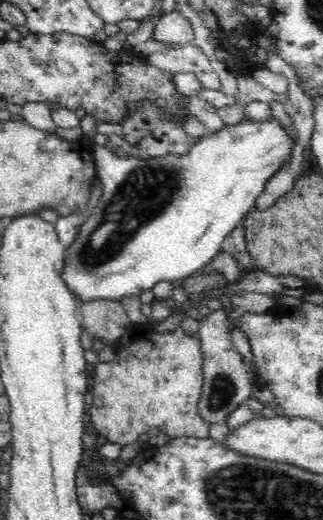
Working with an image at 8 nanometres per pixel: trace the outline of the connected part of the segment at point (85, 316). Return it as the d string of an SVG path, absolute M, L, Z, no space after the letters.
M111 299L78 302L78 315L83 329L108 345L116 342L130 323L122 303Z

